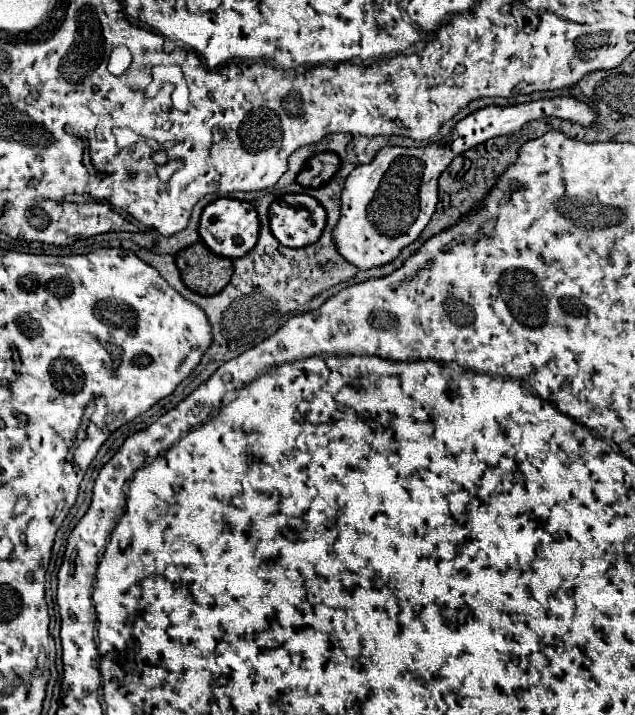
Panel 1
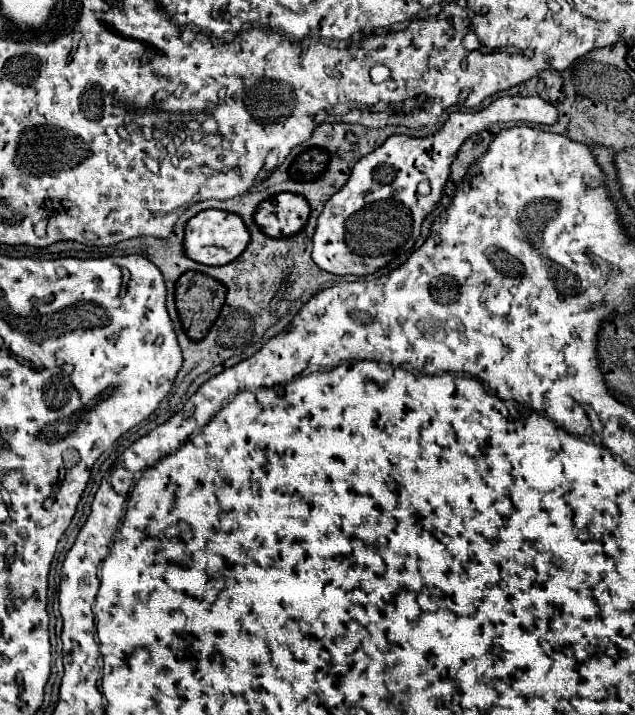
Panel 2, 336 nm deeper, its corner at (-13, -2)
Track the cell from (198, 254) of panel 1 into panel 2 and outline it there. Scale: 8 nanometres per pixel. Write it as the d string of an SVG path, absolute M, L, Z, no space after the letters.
M187 271L177 281L175 289L177 311L185 333L191 339L203 339L225 303L225 285L199 271Z

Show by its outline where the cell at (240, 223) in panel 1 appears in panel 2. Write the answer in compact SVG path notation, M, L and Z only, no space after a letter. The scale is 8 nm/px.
M207 209L197 213L187 223L183 243L185 243L187 257L191 257L193 261L199 261L205 265L227 265L247 249L249 241L251 241L251 233L247 233L247 227L243 219L239 219L239 215L227 213L221 209Z

